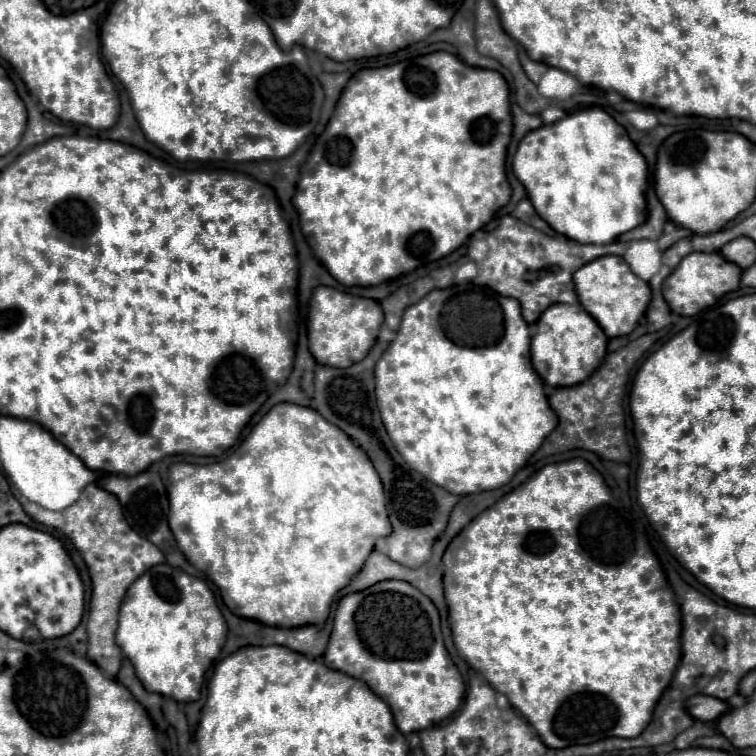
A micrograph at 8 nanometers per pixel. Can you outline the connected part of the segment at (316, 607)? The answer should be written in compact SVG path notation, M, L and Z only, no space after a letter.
M282 402L276 404L250 432L250 436L242 442L242 446L236 450L236 454L230 454L224 462L216 464L188 464L188 462L178 462L170 466L170 478L172 478L172 488L168 492L170 498L170 530L176 536L176 542L188 562L204 572L222 592L224 604L236 614L244 618L254 618L270 626L304 626L304 624L314 624L314 626L324 626L330 614L330 604L334 602L334 596L346 588L352 578L362 570L366 558L374 550L374 544L380 536L388 536L392 532L392 524L388 520L386 512L386 496L384 496L384 486L382 480L366 456L366 452L354 444L350 436L346 436L338 426L330 424L324 420L316 410L304 408L298 404Z

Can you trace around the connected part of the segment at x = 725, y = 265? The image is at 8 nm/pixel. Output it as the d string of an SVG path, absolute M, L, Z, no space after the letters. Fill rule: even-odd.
M694 252L694 254L688 254L678 264L678 268L674 270L674 274L670 274L670 278L666 278L666 282L662 284L662 292L672 312L682 316L694 316L700 310L714 306L724 294L738 290L740 274L742 274L742 268L734 262L724 260L722 254L718 252L712 252L712 254Z

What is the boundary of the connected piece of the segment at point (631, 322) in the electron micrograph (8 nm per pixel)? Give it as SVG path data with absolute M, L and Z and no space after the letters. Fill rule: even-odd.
M602 256L594 262L588 262L574 274L574 284L580 304L596 318L596 322L606 330L610 338L630 334L652 298L648 282L634 276L630 266L620 256Z

